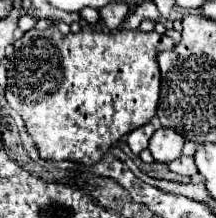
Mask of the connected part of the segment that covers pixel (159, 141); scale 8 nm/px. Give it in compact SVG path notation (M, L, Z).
M159 127L151 141L149 141L149 151L153 155L155 161L159 163L171 163L177 157L181 157L181 149L183 149L183 137L167 127Z

